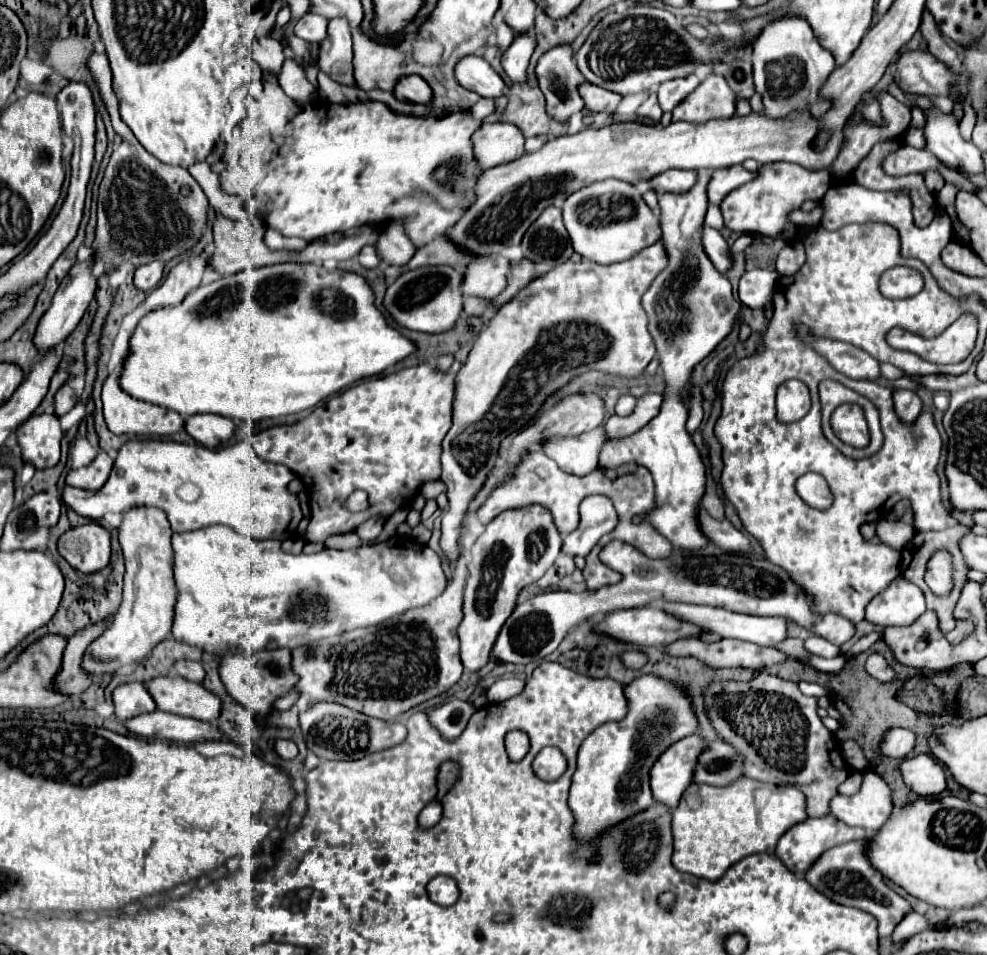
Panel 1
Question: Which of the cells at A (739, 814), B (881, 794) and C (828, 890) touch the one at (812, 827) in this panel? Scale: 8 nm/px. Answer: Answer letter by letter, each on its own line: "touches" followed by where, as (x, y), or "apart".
A: touches (785, 832)
B: touches (847, 824)
C: touches (833, 847)

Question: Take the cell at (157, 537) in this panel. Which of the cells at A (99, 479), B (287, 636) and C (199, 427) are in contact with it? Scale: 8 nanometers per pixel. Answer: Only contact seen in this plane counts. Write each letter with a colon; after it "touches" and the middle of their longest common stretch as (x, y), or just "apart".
A: apart
B: touches (174, 584)
C: apart

